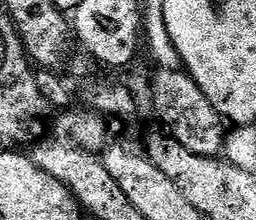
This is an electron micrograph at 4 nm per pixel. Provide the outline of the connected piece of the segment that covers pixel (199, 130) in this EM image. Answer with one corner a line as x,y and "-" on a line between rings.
159,68
156,73
151,80
151,104
167,135
177,138
177,142
181,142
185,150
193,150
193,154
219,156
225,148
223,116
211,105
200,81
179,68

